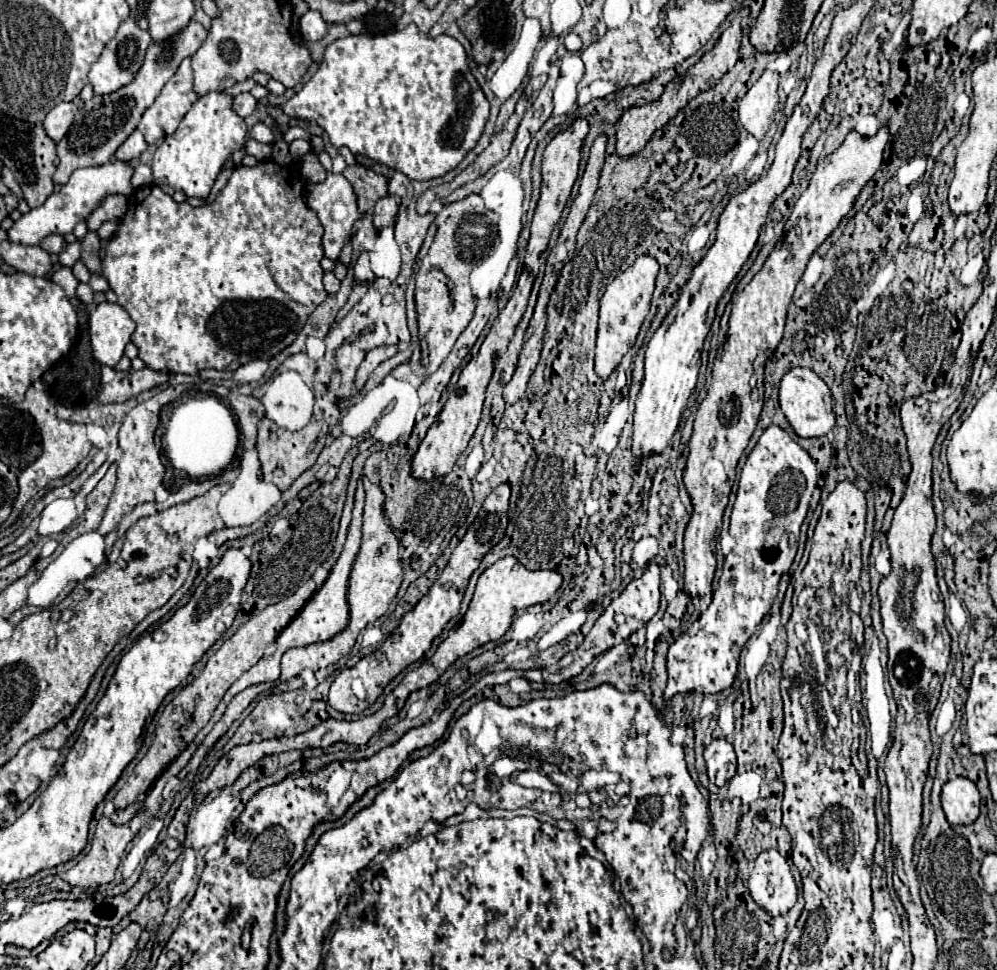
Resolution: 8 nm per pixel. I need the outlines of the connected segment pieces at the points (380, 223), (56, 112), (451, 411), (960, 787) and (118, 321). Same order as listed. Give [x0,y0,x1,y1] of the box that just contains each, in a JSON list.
[[373,195,397,229],[43,103,77,143],[413,267,533,479],[941,777,979,825],[89,303,135,367]]

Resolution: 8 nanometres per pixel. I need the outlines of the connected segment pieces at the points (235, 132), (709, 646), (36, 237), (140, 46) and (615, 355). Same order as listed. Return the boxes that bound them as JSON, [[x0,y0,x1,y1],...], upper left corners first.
[[153,93,247,199],[665,425,817,699],[7,161,135,245],[89,17,151,95],[595,255,659,379]]

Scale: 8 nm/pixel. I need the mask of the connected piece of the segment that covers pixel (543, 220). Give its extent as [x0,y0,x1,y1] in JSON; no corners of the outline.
[525,117,589,265]

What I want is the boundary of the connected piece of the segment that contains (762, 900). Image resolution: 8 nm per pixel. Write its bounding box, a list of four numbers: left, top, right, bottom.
[749,851,797,917]

